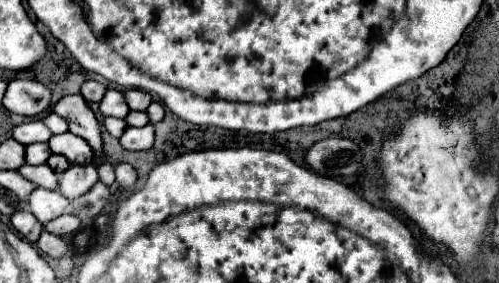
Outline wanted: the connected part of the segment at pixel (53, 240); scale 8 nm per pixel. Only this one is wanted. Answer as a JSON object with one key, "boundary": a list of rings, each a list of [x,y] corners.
{"boundary":[[[44,231],[40,235],[38,247],[40,247],[42,253],[46,253],[50,257],[64,257],[68,253],[68,243],[60,235],[54,235],[54,233],[48,233],[48,231]]]}

